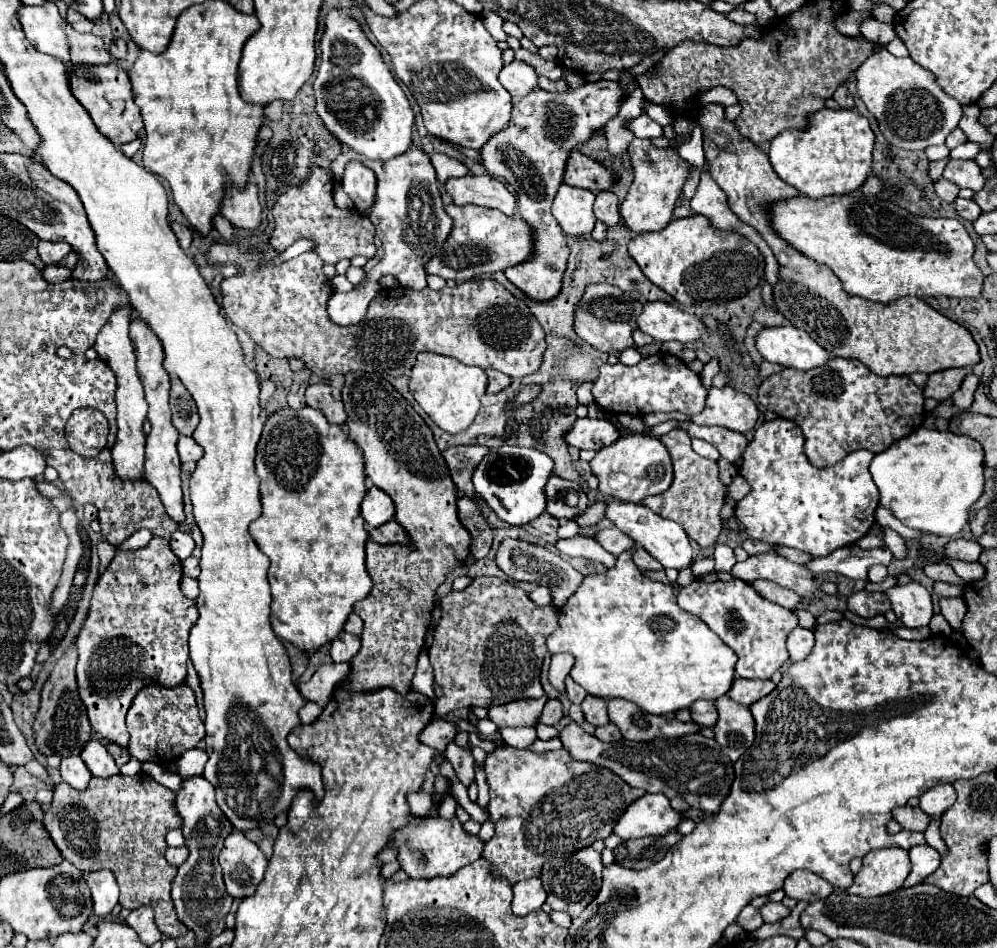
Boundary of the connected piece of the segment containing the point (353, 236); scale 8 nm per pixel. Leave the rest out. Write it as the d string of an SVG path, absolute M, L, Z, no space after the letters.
M312 167L312 173L308 179L288 189L276 199L276 205L272 209L274 215L274 231L270 235L270 245L282 253L286 247L290 247L298 239L312 239L316 243L316 251L320 251L320 257L324 263L338 263L340 259L352 259L356 255L372 257L376 255L374 245L374 227L372 223L360 215L356 209L338 209L332 199L332 177L322 167Z

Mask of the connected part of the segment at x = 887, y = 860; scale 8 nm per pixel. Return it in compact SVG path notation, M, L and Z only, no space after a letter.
M892 847L886 851L870 851L862 859L862 869L854 875L854 883L844 889L848 895L882 897L904 887L910 873L908 851Z

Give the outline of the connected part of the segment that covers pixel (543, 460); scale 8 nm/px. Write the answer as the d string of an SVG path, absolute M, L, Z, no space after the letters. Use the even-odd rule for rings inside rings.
M504 445L492 449L476 469L472 483L488 507L508 525L528 525L546 511L546 483L554 473L554 461L538 449Z

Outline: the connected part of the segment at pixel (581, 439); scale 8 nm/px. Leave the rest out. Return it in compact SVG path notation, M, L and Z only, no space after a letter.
M578 419L574 427L566 435L566 443L574 445L578 449L594 449L600 451L602 447L608 447L616 443L622 437L622 433L606 419Z

